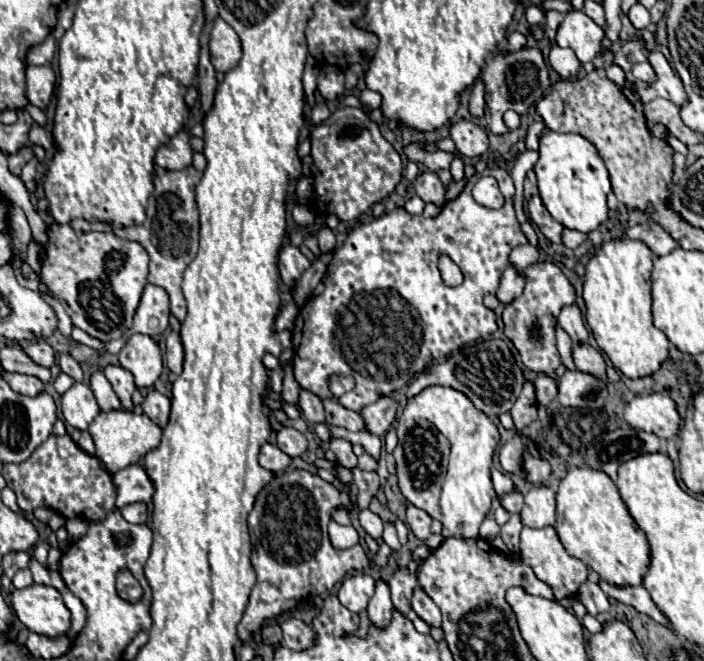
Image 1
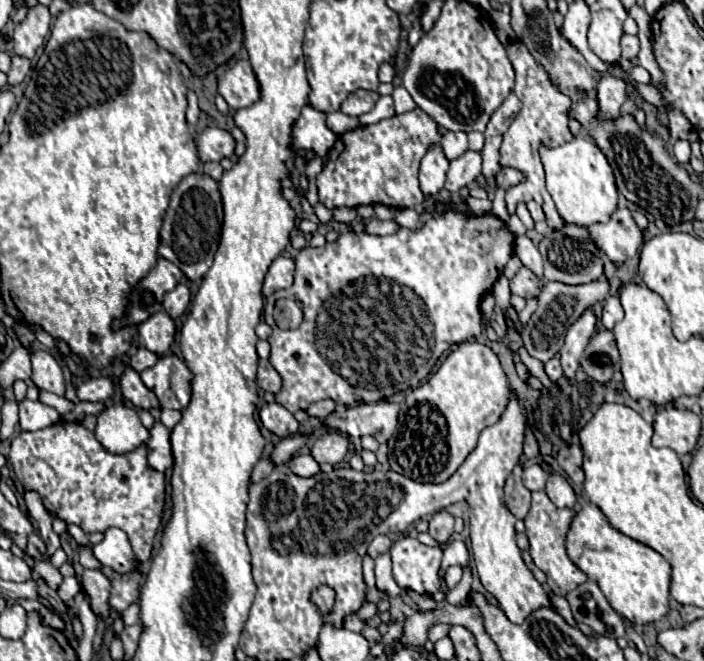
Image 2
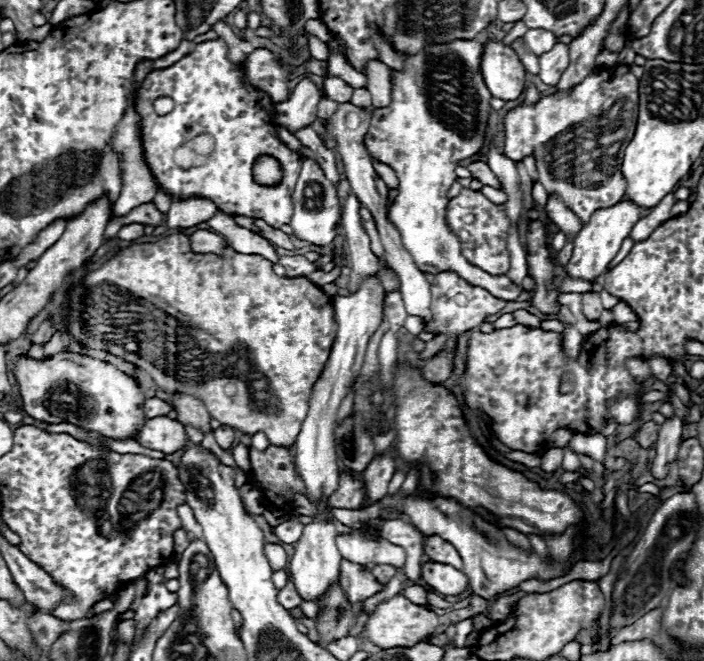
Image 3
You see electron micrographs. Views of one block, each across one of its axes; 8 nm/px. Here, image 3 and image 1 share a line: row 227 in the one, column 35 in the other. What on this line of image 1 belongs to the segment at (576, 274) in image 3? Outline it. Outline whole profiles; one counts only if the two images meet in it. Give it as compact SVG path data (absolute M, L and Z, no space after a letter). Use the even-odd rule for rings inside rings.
M32 584L24 590L14 590L12 608L30 632L48 638L60 638L70 632L72 616L56 588Z

